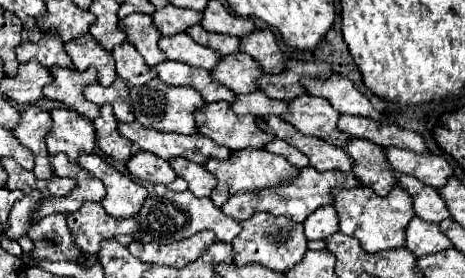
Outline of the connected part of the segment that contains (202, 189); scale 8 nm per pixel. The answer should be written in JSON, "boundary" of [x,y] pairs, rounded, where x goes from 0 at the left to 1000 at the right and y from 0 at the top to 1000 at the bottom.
{"boundary":[[[368,572],[368,601],[406,658],[406,687],[419,694],[422,709],[449,709],[454,680],[462,673],[462,629],[454,629],[441,601],[402,586],[402,572]]]}

